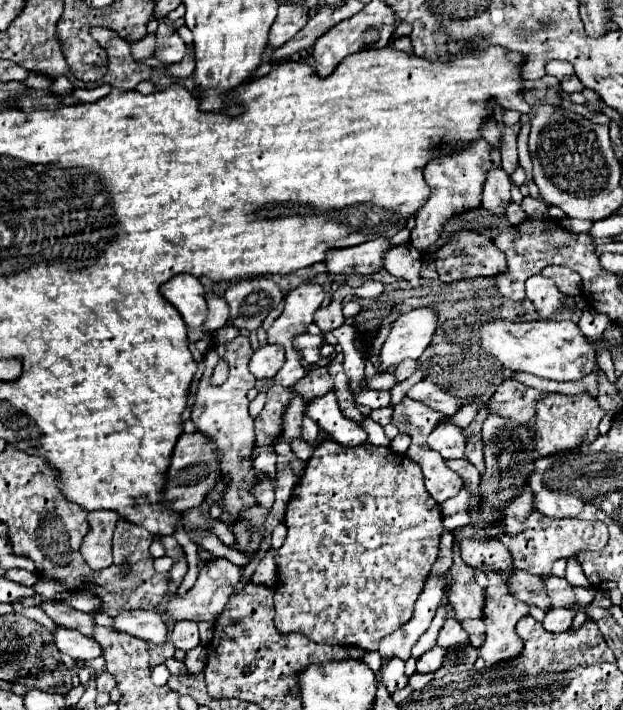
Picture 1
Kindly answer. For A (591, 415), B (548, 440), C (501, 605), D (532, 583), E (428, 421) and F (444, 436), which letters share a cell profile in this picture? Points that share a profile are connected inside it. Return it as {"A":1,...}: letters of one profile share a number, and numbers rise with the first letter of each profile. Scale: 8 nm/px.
{"A":1,"B":1,"C":2,"D":3,"E":4,"F":5}

